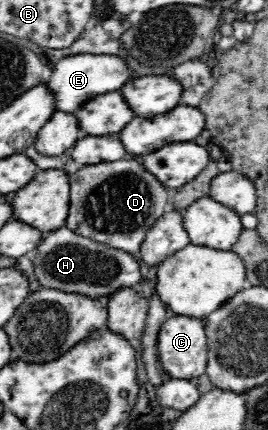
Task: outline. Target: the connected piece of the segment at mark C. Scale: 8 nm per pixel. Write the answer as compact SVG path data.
M174 315L161 323L157 333L157 362L166 378L194 381L206 373L207 336L205 336L204 319L189 318L185 315Z

